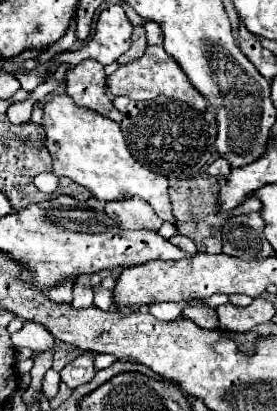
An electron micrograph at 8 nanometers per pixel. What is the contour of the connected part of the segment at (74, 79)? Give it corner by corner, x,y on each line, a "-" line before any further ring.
94,59
80,61
70,71
66,71
64,87
66,87
66,95
70,95
76,101
76,105
102,113
104,117
116,123
122,121
122,115
116,111
116,107
112,105
106,93
102,63
94,63

